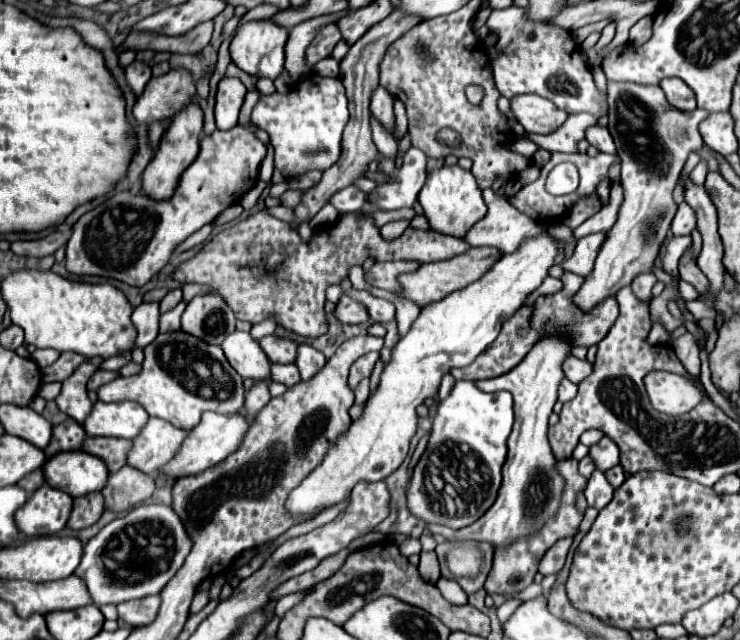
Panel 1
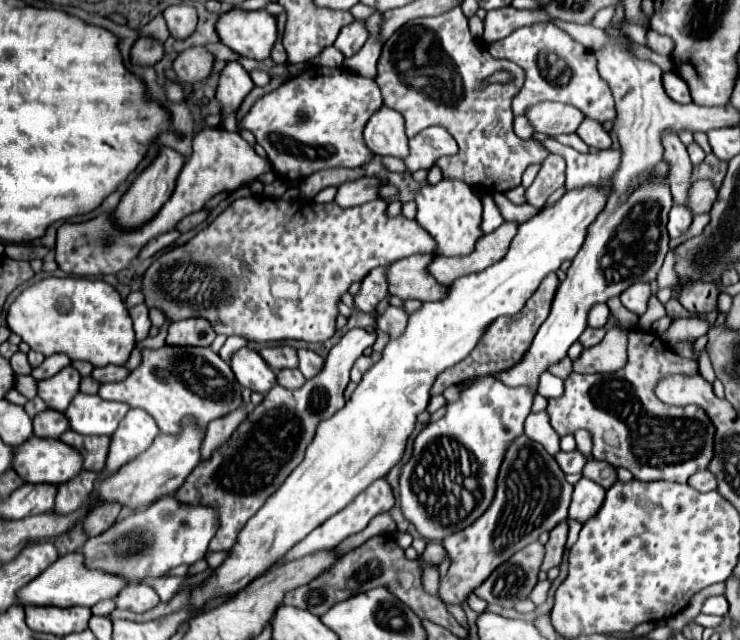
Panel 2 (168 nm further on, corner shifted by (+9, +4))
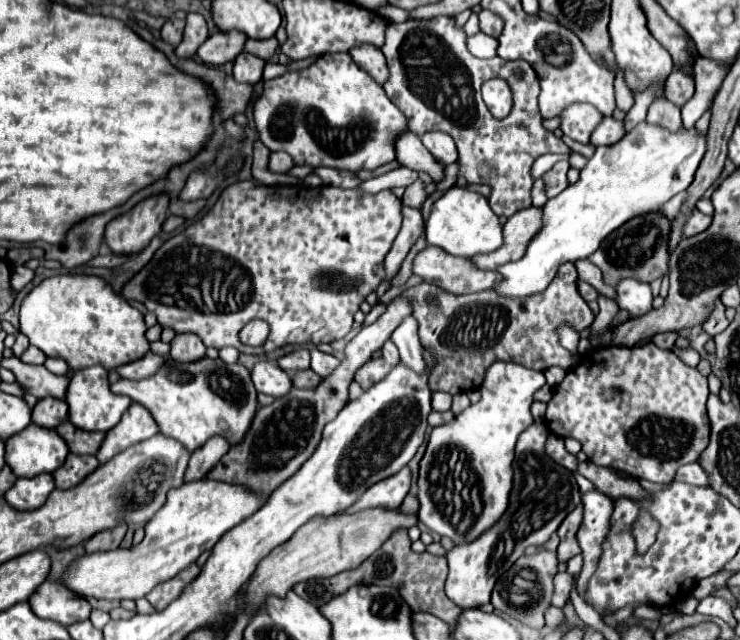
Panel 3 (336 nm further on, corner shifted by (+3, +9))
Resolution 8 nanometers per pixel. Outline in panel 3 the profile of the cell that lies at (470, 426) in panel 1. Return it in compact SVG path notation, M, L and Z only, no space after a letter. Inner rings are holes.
M497 361L487 369L485 381L481 385L481 401L475 405L469 405L463 413L459 413L451 423L435 427L431 431L431 439L427 445L427 451L421 459L419 469L419 521L427 525L429 529L437 531L439 535L449 537L455 545L465 545L475 541L479 533L485 529L491 529L495 521L507 511L507 501L511 493L511 481L513 481L513 451L517 437L523 429L527 429L533 423L531 417L531 403L537 389L545 385L543 371L525 369L517 363L503 363Z

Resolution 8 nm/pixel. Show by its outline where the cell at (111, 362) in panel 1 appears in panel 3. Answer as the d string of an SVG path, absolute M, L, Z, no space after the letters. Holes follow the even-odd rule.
M99 365L81 369L73 375L69 387L67 387L67 395L65 401L69 405L69 421L83 431L109 431L111 427L115 427L121 419L121 415L127 411L127 407L131 405L131 399L125 395L115 395L109 389L109 381L107 381L107 371Z

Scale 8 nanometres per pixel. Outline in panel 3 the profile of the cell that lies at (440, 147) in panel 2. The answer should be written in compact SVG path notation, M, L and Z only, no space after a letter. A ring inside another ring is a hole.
M431 131L431 133L423 133L421 135L423 145L443 163L443 165L451 165L457 161L457 149L455 149L455 141L447 135L447 133L439 133L439 131Z

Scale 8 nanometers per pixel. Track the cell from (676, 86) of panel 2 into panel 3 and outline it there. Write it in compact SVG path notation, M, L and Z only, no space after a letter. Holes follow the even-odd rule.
M673 69L671 75L667 77L667 83L665 83L665 89L667 89L667 99L671 103L675 103L677 107L685 105L689 101L689 97L693 97L693 77L679 71L679 69Z

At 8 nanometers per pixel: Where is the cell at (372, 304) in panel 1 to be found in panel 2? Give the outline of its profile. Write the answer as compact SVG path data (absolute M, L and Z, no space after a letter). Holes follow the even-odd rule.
M387 306L381 314L377 314L377 324L383 332L387 332L391 338L399 336L401 330L405 330L407 326L407 312L395 308L395 306Z

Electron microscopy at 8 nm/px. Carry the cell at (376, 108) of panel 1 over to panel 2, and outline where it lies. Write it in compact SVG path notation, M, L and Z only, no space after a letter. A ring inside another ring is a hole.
M381 106L363 130L363 140L373 154L389 154L405 158L409 154L403 116L387 106Z

